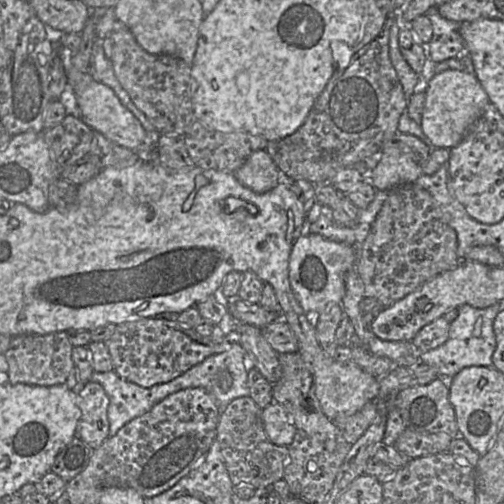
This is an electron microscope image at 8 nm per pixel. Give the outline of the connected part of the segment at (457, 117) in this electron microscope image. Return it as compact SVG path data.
M456 69L436 73L425 90L422 131L434 147L451 149L464 139L489 102L487 93L475 75Z

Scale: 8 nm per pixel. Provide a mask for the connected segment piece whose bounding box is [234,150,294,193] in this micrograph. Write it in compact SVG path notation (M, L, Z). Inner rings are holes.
M266 150L253 152L234 174L243 186L256 193L265 193L281 182L290 185L294 181L280 171Z

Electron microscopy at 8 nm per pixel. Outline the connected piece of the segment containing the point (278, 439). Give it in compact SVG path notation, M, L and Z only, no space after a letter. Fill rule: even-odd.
M272 401L263 408L262 420L271 442L280 446L289 446L293 442L296 426L281 404Z

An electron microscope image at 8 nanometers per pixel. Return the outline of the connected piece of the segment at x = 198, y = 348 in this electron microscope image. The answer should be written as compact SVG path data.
M141 318L118 324L104 343L111 355L113 370L120 377L142 387L151 387L180 376L212 354L240 345L241 334L233 330L221 342L214 342L210 336L202 336L176 320Z

